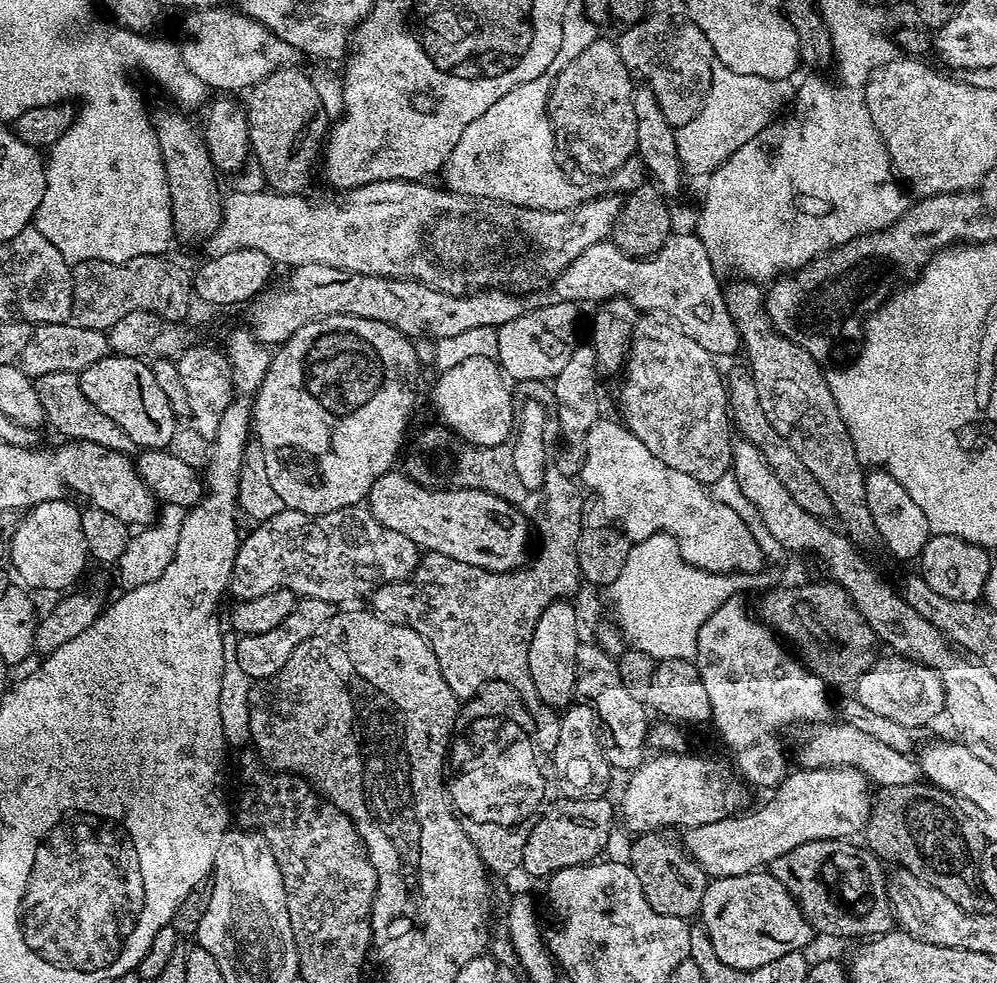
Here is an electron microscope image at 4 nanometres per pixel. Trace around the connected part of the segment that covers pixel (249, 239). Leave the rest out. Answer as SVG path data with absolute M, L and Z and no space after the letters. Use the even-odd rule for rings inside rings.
M379 180L378 182L363 184L357 188L337 191L332 194L336 196L328 196L325 200L307 200L307 195L304 194L281 194L271 190L236 192L229 200L227 197L223 201L224 212L220 215L220 225L206 240L206 245L208 244L207 255L213 257L252 247L254 250L262 250L266 257L272 260L273 265L288 264L289 269L297 268L303 264L321 264L322 266L334 266L338 270L366 274L367 276L393 276L403 280L421 280L422 283L434 290L442 290L446 294L454 294L455 296L466 296L468 293L482 288L502 288L523 294L539 289L545 282L555 278L559 272L566 270L566 266L570 266L570 262L574 262L574 258L578 258L578 254L582 254L582 250L586 250L586 246L594 246L600 240L609 239L613 235L611 232L616 220L621 219L620 205L622 200L619 195L617 197L596 196L593 200L582 201L581 204L576 202L558 210L543 212L541 208L523 208L517 204L507 204L501 200L483 200L481 196L467 196L466 194L449 192L447 187L444 186L439 187L431 188L428 182L417 182L415 180Z

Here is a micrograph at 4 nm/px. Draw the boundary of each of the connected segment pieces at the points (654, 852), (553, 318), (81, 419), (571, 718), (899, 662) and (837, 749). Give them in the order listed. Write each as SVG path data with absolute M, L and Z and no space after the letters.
M656 838L633 839L636 841L632 844L632 857L630 857L634 874L638 874L638 882L642 882L642 894L646 894L646 902L650 902L650 906L654 906L658 914L683 920L695 917L706 894L706 886L710 879L708 873L677 841L676 845L672 840L652 839Z
M572 302L547 304L530 310L514 322L496 329L496 357L505 377L516 380L555 381L556 375L570 362L570 354L578 347L576 340L576 308Z
M59 372L58 374L46 374L36 380L38 398L42 398L42 408L47 427L53 428L56 432L61 432L61 437L69 441L85 440L94 442L98 446L106 446L115 452L132 454L137 451L137 446L132 439L114 422L107 414L102 414L86 394L82 394L80 378L74 372Z
M573 702L560 712L558 726L558 746L550 753L550 760L556 767L556 776L569 788L569 793L579 794L584 798L596 798L608 788L608 779L614 775L606 754L600 745L600 733L596 715L589 704Z
M887 655L879 657L870 670L855 681L854 694L862 706L907 728L924 728L934 718L942 716L947 709L947 696L940 672L907 656Z
M825 722L815 725L809 732L812 733L800 748L800 760L804 768L856 768L869 781L880 784L881 789L906 786L921 779L920 765L909 753L894 750L854 726L843 722Z

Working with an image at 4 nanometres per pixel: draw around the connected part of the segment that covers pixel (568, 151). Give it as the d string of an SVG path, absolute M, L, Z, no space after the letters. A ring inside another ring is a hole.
M597 38L564 68L555 73L548 94L548 110L552 117L552 132L556 136L557 149L562 150L588 176L608 176L620 171L626 161L637 155L637 119L632 97L634 81L628 73L626 59L615 43Z

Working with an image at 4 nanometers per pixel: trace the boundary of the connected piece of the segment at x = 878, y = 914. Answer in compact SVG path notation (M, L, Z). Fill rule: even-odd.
M845 838L815 840L794 846L794 850L774 858L770 871L800 903L804 917L817 933L864 936L860 938L883 936L894 928L894 904L890 896L888 900L888 888L884 885L885 865L871 848L863 843L852 843L856 842Z

